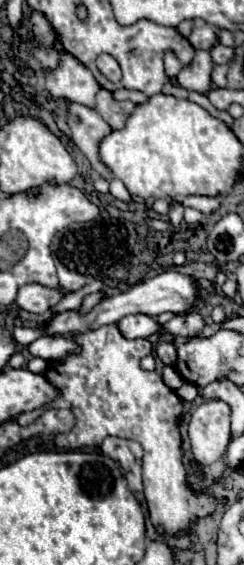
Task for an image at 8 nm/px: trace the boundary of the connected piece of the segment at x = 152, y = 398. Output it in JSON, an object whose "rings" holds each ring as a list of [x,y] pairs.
{"rings":[[[116,324],[100,326],[100,328],[96,328],[96,330],[88,330],[88,332],[84,332],[84,334],[74,334],[74,336],[72,336],[72,340],[80,346],[80,352],[78,352],[78,354],[68,354],[62,362],[56,362],[56,364],[48,366],[48,372],[46,372],[46,378],[48,378],[52,384],[56,384],[56,386],[60,388],[60,396],[58,396],[56,400],[52,400],[48,406],[44,406],[42,410],[46,410],[46,408],[68,408],[68,410],[76,416],[76,424],[74,424],[74,428],[72,428],[68,434],[58,434],[58,436],[54,438],[56,446],[58,446],[58,448],[64,448],[64,450],[100,448],[100,444],[102,444],[102,440],[104,440],[106,436],[130,438],[130,440],[140,442],[140,444],[142,444],[142,448],[144,448],[144,456],[142,456],[144,496],[146,496],[146,504],[148,504],[150,520],[152,520],[152,522],[158,522],[158,532],[164,532],[164,534],[180,534],[180,532],[186,532],[186,530],[188,530],[188,526],[196,520],[196,516],[206,516],[206,514],[212,514],[212,512],[214,512],[214,506],[216,506],[216,500],[214,500],[214,498],[210,498],[208,494],[192,494],[192,492],[190,492],[190,488],[188,488],[188,484],[186,484],[186,468],[184,468],[184,462],[182,462],[180,430],[178,430],[178,416],[182,414],[182,400],[178,398],[178,394],[176,394],[174,390],[170,390],[170,388],[164,384],[164,380],[162,380],[162,376],[160,376],[158,372],[146,372],[146,370],[142,370],[142,368],[140,368],[140,360],[142,360],[144,356],[148,356],[148,354],[152,354],[152,352],[154,352],[152,342],[130,342],[130,340],[126,340],[126,338],[120,334],[120,330],[118,330],[118,326],[116,326]]]}

